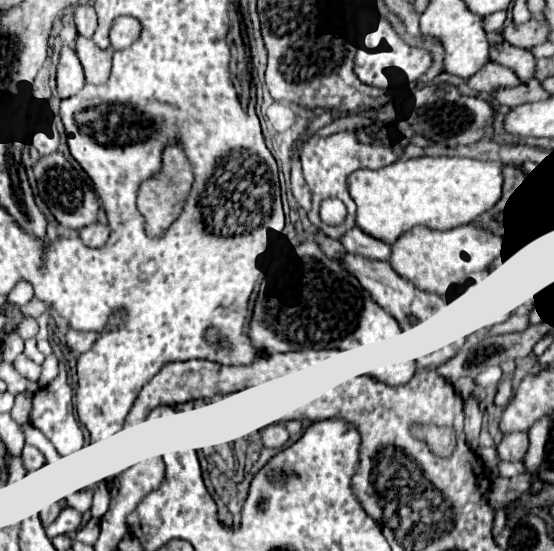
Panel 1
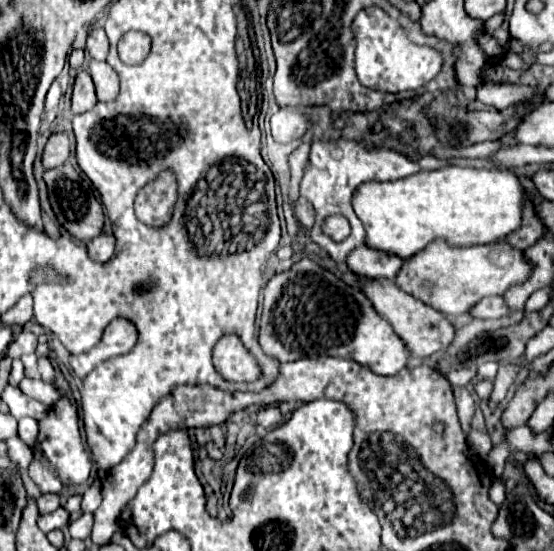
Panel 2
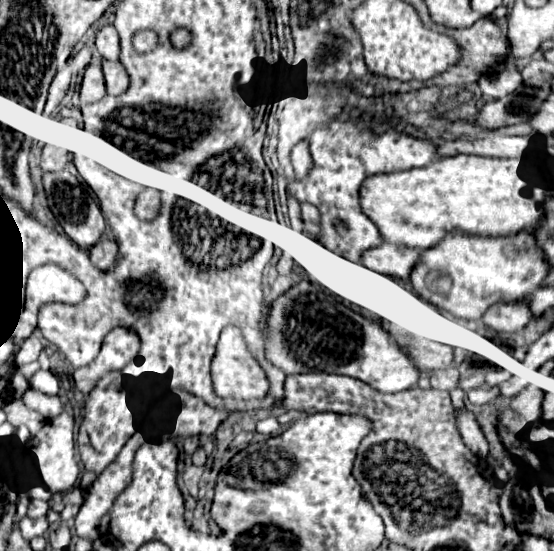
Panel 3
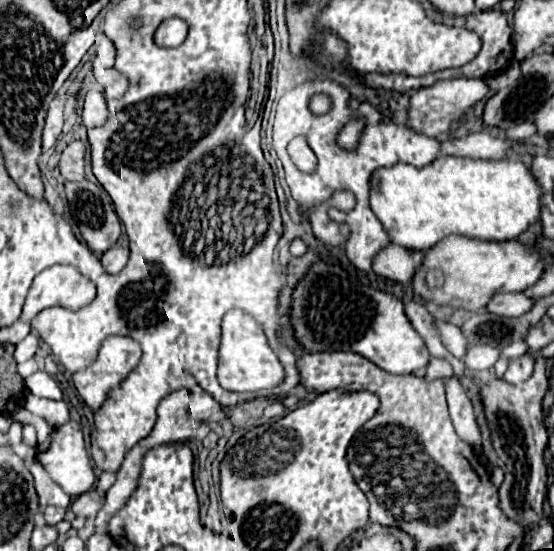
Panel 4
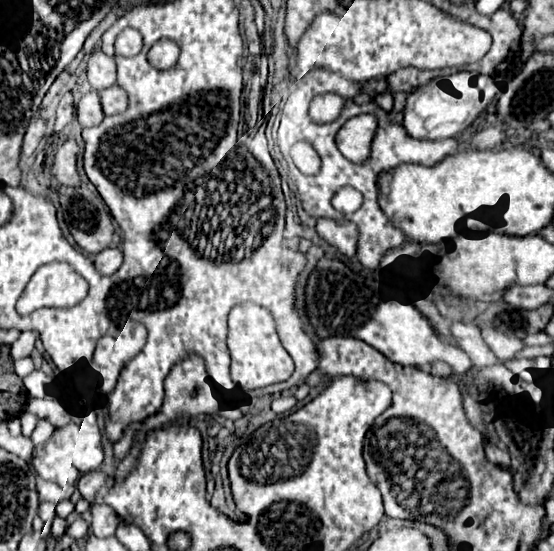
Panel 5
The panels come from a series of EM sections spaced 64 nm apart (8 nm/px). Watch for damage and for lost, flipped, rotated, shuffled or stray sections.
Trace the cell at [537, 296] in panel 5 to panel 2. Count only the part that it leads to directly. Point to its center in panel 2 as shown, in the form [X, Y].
[493, 307]

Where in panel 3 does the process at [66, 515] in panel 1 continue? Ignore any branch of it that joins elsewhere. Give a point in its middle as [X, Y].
[31, 528]

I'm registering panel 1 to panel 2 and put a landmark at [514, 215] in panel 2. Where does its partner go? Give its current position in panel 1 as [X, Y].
[496, 197]

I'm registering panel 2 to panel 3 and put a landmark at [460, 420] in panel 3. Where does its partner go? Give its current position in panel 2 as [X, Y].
[461, 412]

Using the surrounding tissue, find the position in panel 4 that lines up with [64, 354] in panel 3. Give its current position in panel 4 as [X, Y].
[60, 355]

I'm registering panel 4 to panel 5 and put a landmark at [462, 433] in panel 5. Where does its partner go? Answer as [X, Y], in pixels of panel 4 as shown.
[452, 439]

